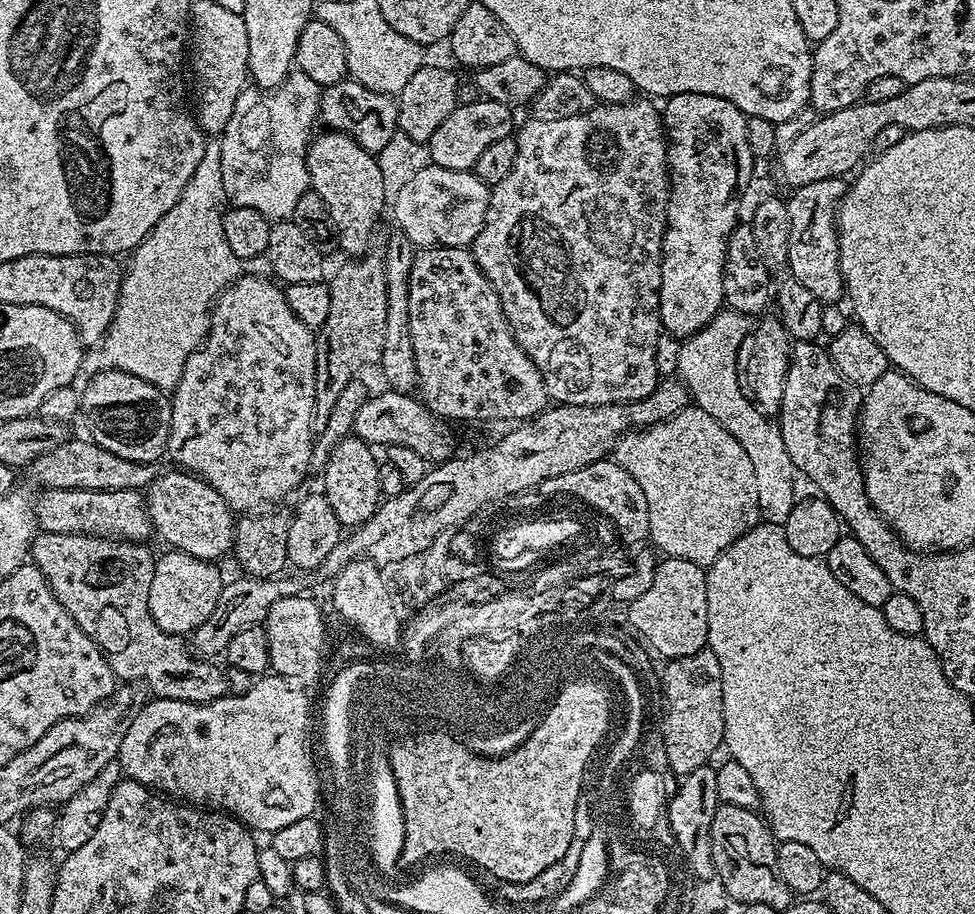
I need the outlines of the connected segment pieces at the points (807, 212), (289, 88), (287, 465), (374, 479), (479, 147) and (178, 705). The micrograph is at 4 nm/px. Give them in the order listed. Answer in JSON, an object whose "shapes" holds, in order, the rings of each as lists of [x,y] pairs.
{"shapes":[[[[826,178],[822,182],[810,182],[810,186],[795,189],[792,197],[786,200],[790,218],[787,271],[823,305],[837,303],[845,295],[836,233],[836,213],[845,191],[843,179]]],[[[294,70],[276,88],[248,86],[238,96],[234,111],[218,138],[222,146],[222,186],[233,207],[258,210],[269,220],[291,217],[298,199],[310,188],[307,152],[314,132],[312,126],[319,117],[321,91],[320,84]]],[[[245,274],[221,292],[212,306],[212,321],[208,324],[208,335],[199,349],[192,352],[190,358],[186,358],[182,378],[170,396],[172,421],[166,449],[167,459],[172,459],[176,463],[173,465],[214,486],[214,490],[222,494],[224,501],[236,514],[248,514],[253,510],[263,509],[265,507],[263,504],[272,504],[275,500],[290,495],[307,476],[310,476],[310,458],[314,441],[312,423],[317,423],[318,420],[316,415],[316,332],[304,325],[298,318],[298,314],[294,314],[294,310],[290,310],[284,297],[284,288],[275,279],[265,276]]],[[[354,434],[342,438],[333,448],[329,461],[322,471],[324,488],[322,494],[334,506],[334,514],[345,529],[355,530],[365,524],[376,513],[376,508],[382,499],[380,491],[381,465],[376,464],[373,449],[366,441],[360,440]]],[[[479,99],[469,104],[457,104],[455,110],[434,130],[434,134],[426,141],[428,160],[446,170],[462,170],[467,172],[475,169],[478,157],[499,140],[507,140],[513,135],[513,109],[502,102]]],[[[265,674],[255,681],[256,684],[245,696],[229,694],[212,704],[191,704],[181,700],[162,700],[152,698],[145,703],[144,709],[136,715],[134,722],[130,722],[130,730],[126,730],[126,738],[122,738],[122,746],[118,757],[118,765],[124,771],[123,775],[129,780],[137,780],[161,794],[172,798],[183,798],[188,802],[203,802],[209,809],[219,810],[227,815],[235,816],[242,824],[257,833],[271,834],[282,830],[282,826],[290,826],[290,822],[298,822],[298,818],[306,818],[317,810],[318,800],[318,767],[312,761],[312,752],[308,749],[308,727],[312,724],[312,708],[304,697],[305,689],[297,686],[293,681],[275,674]]]]}

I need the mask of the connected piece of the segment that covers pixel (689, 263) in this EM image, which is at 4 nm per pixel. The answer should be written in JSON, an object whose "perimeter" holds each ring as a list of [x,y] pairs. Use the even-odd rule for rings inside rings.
{"perimeter":[[[677,94],[669,96],[662,104],[662,123],[666,133],[666,143],[668,146],[668,227],[664,230],[664,241],[662,242],[662,254],[660,255],[660,327],[665,333],[679,338],[692,336],[702,326],[706,326],[716,313],[721,311],[724,304],[722,294],[722,274],[724,273],[724,258],[726,252],[726,242],[728,235],[736,228],[740,216],[740,199],[744,196],[744,191],[748,188],[748,183],[752,180],[752,163],[754,157],[750,146],[746,142],[746,122],[748,117],[738,111],[730,102],[726,102],[717,96],[710,94]]]}

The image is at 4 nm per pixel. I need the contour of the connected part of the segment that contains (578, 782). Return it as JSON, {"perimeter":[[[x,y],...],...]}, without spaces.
{"perimeter":[[[580,687],[578,690],[569,690],[563,695],[558,707],[553,708],[552,716],[548,716],[545,722],[539,723],[534,734],[526,738],[526,742],[522,742],[513,752],[508,752],[505,756],[495,758],[477,756],[475,752],[470,752],[465,744],[460,744],[453,738],[447,740],[428,738],[427,742],[421,745],[416,745],[414,742],[393,743],[391,745],[392,768],[401,798],[401,809],[404,811],[404,845],[401,848],[400,860],[416,860],[416,856],[421,856],[425,860],[427,856],[436,856],[446,850],[454,850],[462,854],[468,852],[468,856],[476,856],[476,860],[480,860],[480,864],[488,864],[488,868],[492,868],[496,876],[505,876],[508,884],[528,884],[531,880],[538,879],[540,875],[547,873],[548,868],[560,862],[562,854],[566,854],[570,846],[570,838],[574,838],[574,810],[582,786],[585,755],[594,740],[599,737],[600,695],[590,687]]]}

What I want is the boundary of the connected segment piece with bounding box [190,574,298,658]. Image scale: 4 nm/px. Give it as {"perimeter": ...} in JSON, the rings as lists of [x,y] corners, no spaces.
{"perimeter":[[[247,574],[241,577],[241,580],[229,579],[225,583],[214,614],[210,614],[210,618],[206,618],[202,626],[190,633],[190,648],[195,655],[201,658],[223,657],[226,646],[230,646],[230,638],[234,638],[238,630],[246,630],[255,624],[263,625],[268,619],[270,606],[274,606],[282,598],[297,595],[298,592],[295,582],[288,574],[273,579],[260,579]]]}

